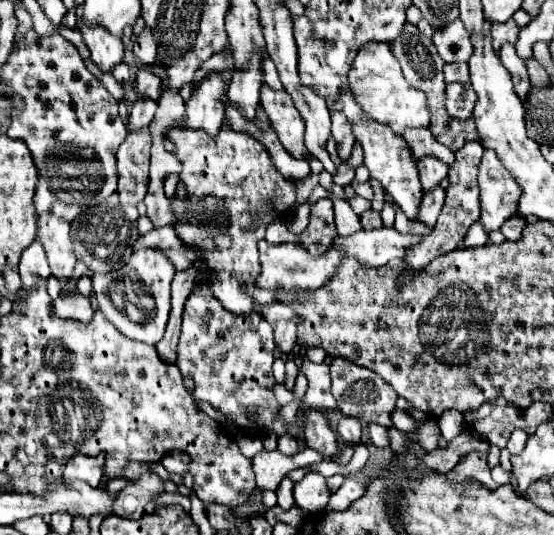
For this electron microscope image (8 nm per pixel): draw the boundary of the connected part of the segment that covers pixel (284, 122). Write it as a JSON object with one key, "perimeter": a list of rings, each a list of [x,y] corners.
{"perimeter":[[[269,86],[261,88],[261,104],[271,120],[273,130],[277,132],[281,144],[293,158],[303,158],[309,162],[311,172],[319,174],[323,170],[322,163],[303,144],[305,136],[305,126],[301,114],[295,110],[291,96],[281,90],[275,92]]]}

